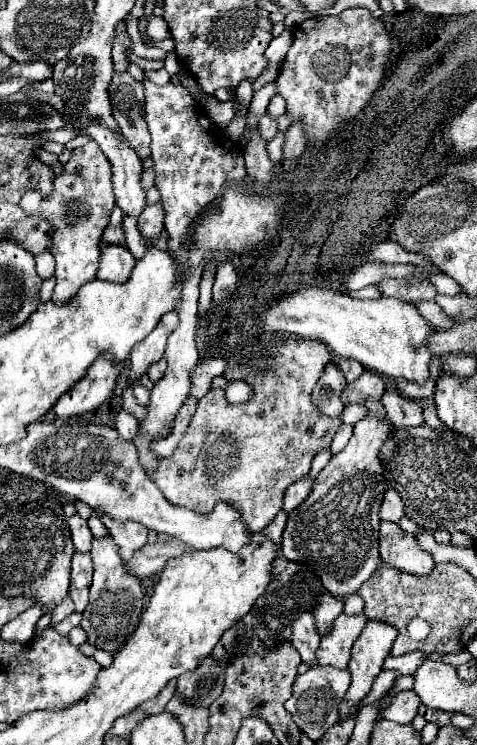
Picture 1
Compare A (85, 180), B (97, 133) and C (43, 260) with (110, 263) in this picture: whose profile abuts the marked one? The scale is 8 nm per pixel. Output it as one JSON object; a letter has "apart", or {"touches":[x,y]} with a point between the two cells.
{"A":{"touches":[98,260]},"B":{"touches":[130,251]},"C":"apart"}

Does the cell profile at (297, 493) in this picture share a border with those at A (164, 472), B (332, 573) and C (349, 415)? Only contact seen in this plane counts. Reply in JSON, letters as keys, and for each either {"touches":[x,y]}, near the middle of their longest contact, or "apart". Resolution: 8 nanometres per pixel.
{"A":{"touches":[287,487]},"B":{"touches":[306,497]},"C":"apart"}

